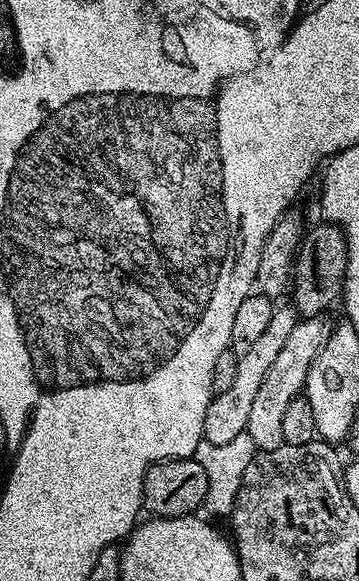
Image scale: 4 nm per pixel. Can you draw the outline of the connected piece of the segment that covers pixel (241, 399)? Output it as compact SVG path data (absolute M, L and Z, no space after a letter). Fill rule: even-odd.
M291 304L273 308L270 315L270 324L260 338L254 342L250 351L239 354L238 375L234 375L234 383L227 391L215 394L208 405L206 419L204 420L204 440L210 443L230 443L237 435L242 435L248 428L250 410L254 404L254 398L258 396L258 390L262 388L262 379L266 379L266 371L274 363L278 351L286 344L290 331L294 331L298 320L298 314Z

